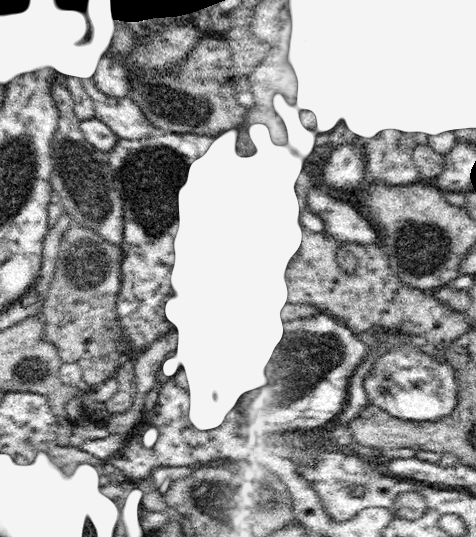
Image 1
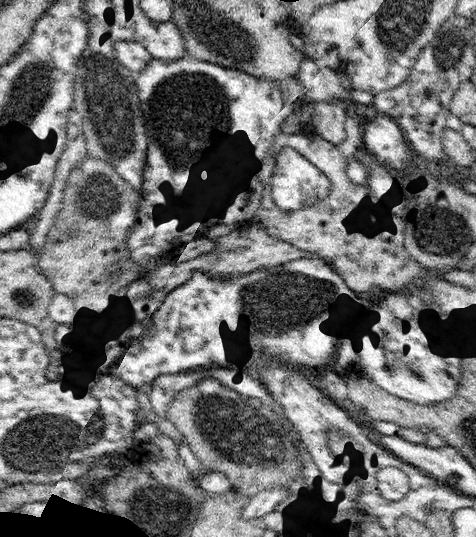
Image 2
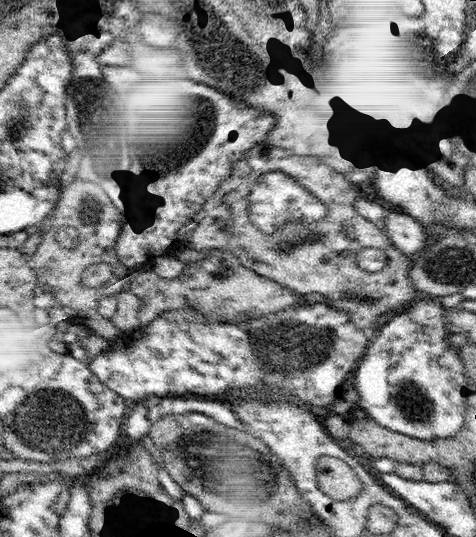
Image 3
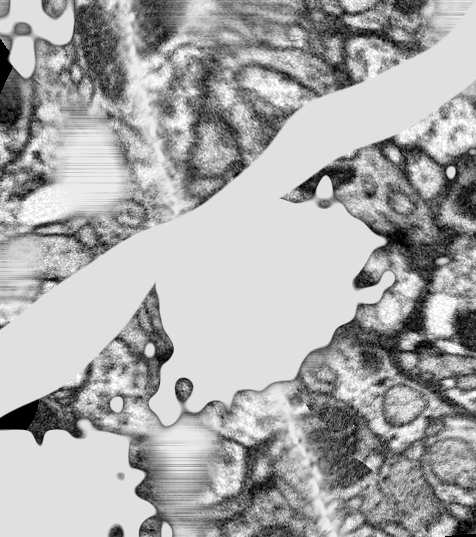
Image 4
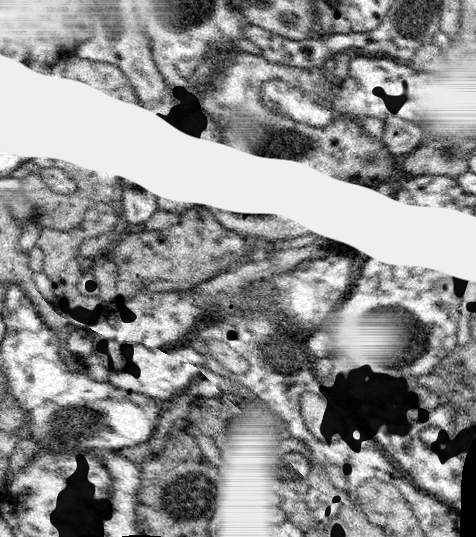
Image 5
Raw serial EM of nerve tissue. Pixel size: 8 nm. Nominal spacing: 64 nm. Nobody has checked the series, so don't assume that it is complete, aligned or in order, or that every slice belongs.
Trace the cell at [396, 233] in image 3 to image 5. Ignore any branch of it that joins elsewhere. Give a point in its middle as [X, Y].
[402, 136]

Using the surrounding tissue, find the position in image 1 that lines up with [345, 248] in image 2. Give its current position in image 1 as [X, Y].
[337, 297]

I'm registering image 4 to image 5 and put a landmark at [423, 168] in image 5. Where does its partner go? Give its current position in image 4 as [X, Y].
[457, 223]

